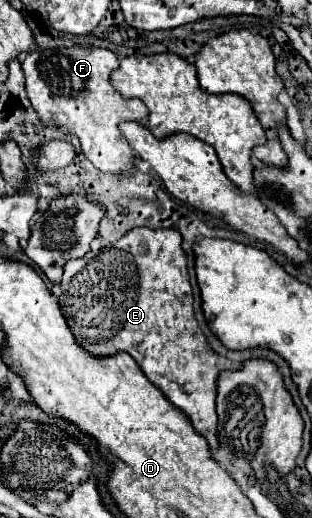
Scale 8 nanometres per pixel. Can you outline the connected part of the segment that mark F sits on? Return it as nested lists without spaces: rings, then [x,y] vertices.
[[[73,46],[73,48],[35,50],[35,52],[29,52],[29,54],[23,56],[21,68],[23,68],[25,80],[27,80],[27,96],[29,96],[35,112],[39,114],[39,118],[43,120],[45,126],[73,130],[79,136],[83,154],[101,172],[119,174],[119,172],[125,172],[125,170],[131,168],[135,152],[131,150],[131,146],[127,144],[127,140],[123,138],[123,134],[119,132],[117,126],[121,122],[125,122],[125,120],[143,120],[147,116],[147,108],[143,106],[141,100],[125,98],[111,86],[109,74],[115,68],[119,68],[119,60],[111,50],[99,48],[99,46]]]

